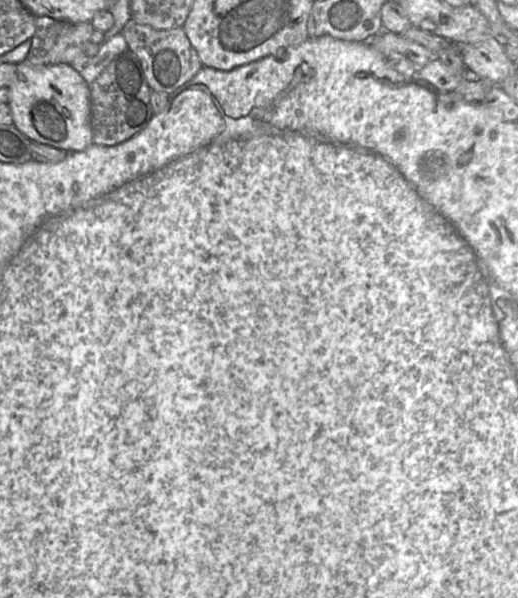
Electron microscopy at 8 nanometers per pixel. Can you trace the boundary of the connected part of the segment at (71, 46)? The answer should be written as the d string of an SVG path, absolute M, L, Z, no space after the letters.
M35 16L35 32L26 60L33 65L70 64L77 55L85 55L85 47L94 31L90 22L68 23L47 16Z

